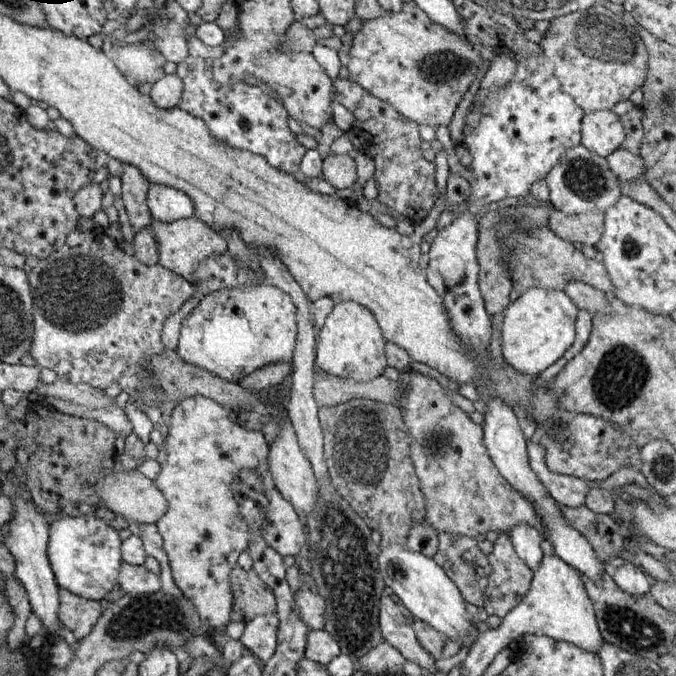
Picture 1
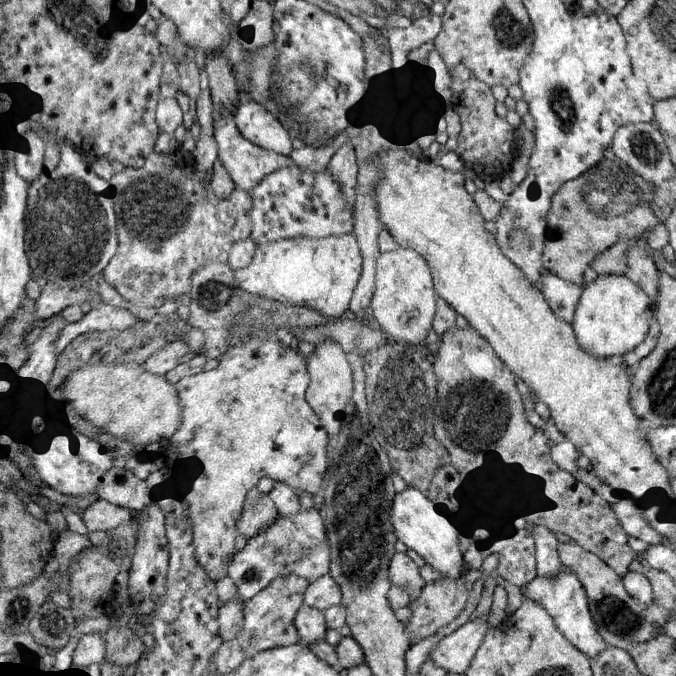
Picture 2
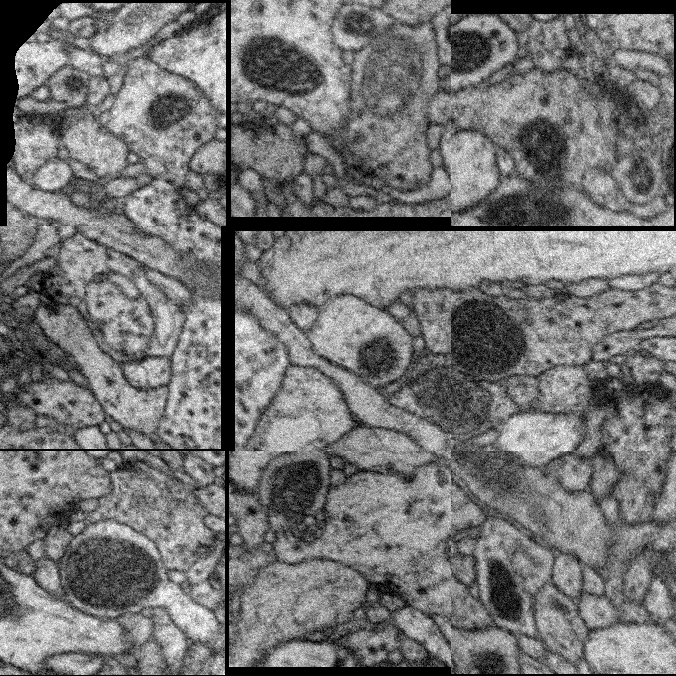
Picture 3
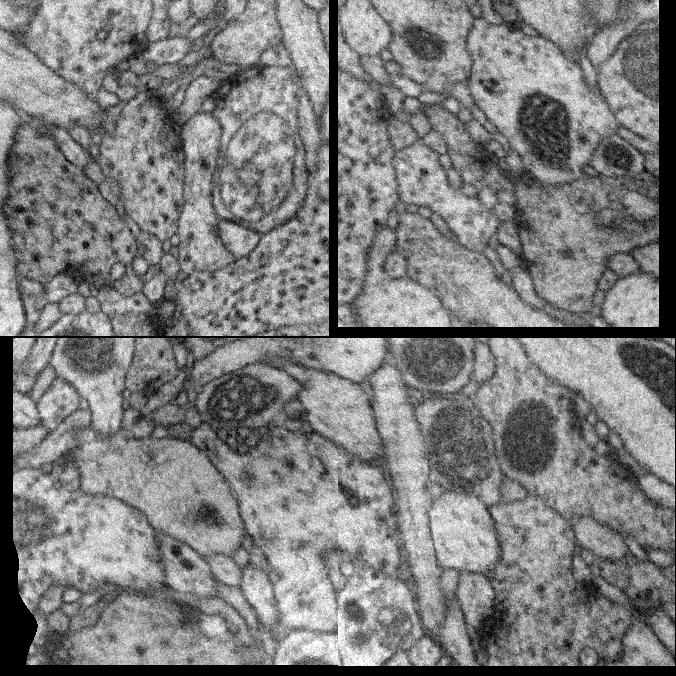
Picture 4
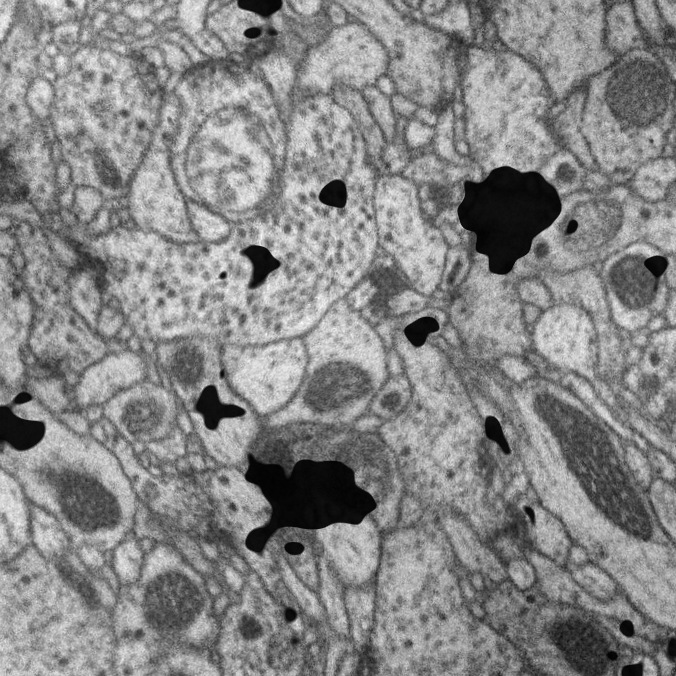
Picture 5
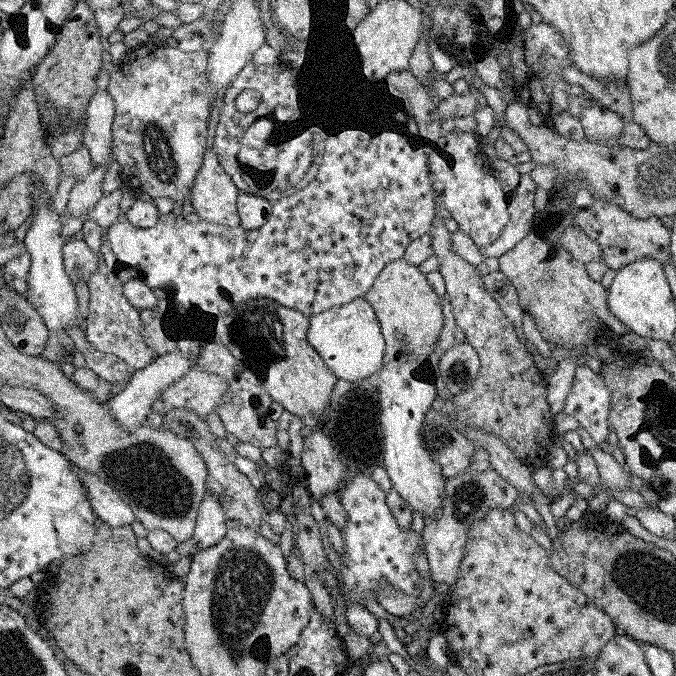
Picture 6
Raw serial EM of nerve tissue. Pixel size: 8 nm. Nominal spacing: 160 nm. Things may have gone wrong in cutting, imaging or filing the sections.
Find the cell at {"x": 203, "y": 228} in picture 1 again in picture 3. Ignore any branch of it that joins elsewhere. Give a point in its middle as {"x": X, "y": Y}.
{"x": 142, "y": 410}

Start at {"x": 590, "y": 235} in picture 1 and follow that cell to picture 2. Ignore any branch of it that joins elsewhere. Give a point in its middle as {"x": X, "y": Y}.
{"x": 663, "y": 203}

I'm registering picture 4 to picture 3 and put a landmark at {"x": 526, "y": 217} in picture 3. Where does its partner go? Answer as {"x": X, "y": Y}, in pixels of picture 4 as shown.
{"x": 658, "y": 381}

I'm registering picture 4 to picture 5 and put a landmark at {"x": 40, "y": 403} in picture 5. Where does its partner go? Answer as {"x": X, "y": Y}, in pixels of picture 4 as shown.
{"x": 131, "y": 424}

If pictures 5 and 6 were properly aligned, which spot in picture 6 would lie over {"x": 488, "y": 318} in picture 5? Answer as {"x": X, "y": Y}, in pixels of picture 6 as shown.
{"x": 552, "y": 280}

